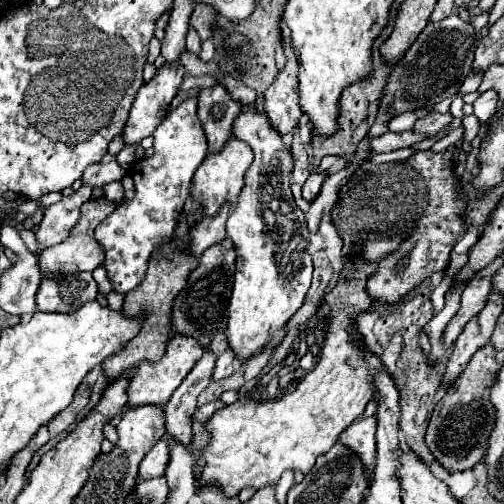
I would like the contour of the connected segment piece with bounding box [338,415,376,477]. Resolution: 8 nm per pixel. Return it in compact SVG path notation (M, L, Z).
M376 415L356 419L350 427L346 427L346 431L338 439L340 443L352 447L360 455L368 477L374 471L374 459L376 459L376 437L374 435L376 435Z

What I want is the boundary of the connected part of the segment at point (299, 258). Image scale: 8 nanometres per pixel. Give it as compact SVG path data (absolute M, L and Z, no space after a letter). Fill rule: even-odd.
M244 107L240 117L234 123L234 137L246 141L254 151L254 161L246 171L246 183L232 207L228 217L228 237L234 241L238 261L236 261L236 279L234 291L228 305L228 345L240 361L248 361L250 357L258 355L264 347L276 349L286 335L288 321L296 315L302 307L304 297L310 289L312 279L312 259L308 253L310 233L306 229L304 213L298 209L292 191L290 191L290 171L294 167L292 155L284 145L282 135L276 135L272 127L268 127L268 117L264 117L258 109Z

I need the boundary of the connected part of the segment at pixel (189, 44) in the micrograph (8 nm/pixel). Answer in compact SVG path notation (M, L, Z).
M190 27L188 29L188 35L186 35L186 49L190 51L190 53L200 53L200 37L198 37L198 33L196 33L196 29L194 27Z

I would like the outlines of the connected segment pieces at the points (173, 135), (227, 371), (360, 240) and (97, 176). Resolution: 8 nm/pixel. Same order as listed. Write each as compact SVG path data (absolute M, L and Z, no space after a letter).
M190 97L168 111L166 119L154 131L154 155L138 159L136 163L140 165L132 169L136 185L134 199L124 199L118 209L96 227L96 239L106 249L104 267L118 293L128 293L132 287L140 285L152 251L156 251L160 243L172 239L176 219L190 197L192 175L208 155L206 135L196 115L196 103L198 99Z
M226 349L226 351L218 357L218 361L216 361L216 367L214 367L214 375L212 375L212 379L214 379L214 381L226 379L226 377L232 375L232 371L234 371L234 355L232 355L232 351Z
M416 151L406 161L394 161L384 165L374 165L368 171L362 171L354 177L340 195L336 207L332 209L332 221L338 233L344 239L344 255L350 251L362 251L364 259L370 263L378 263L378 271L368 279L368 293L376 301L384 301L386 305L398 303L410 289L422 283L436 271L444 271L450 263L450 253L458 241L458 237L466 231L464 225L464 209L466 201L456 199L456 175L452 163L444 157L444 153L432 151Z
M106 153L98 163L92 163L86 167L84 175L82 175L82 183L90 183L92 187L100 187L106 183L112 183L116 179L122 179L126 175L126 171L118 165L116 157Z

